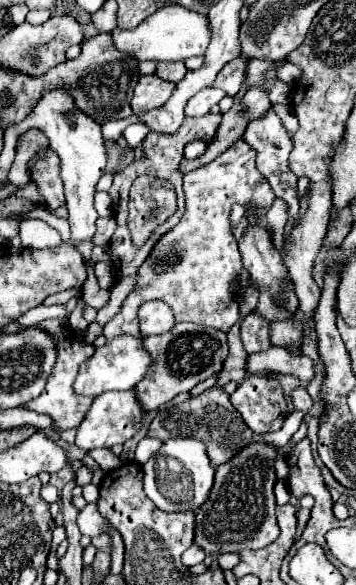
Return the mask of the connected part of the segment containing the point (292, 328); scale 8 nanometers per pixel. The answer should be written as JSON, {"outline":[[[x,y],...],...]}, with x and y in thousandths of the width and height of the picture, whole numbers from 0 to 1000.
{"outline":[[[823,545],[812,549],[767,549],[761,552],[761,586],[778,593],[806,593],[817,586],[846,586],[846,556]]]}

